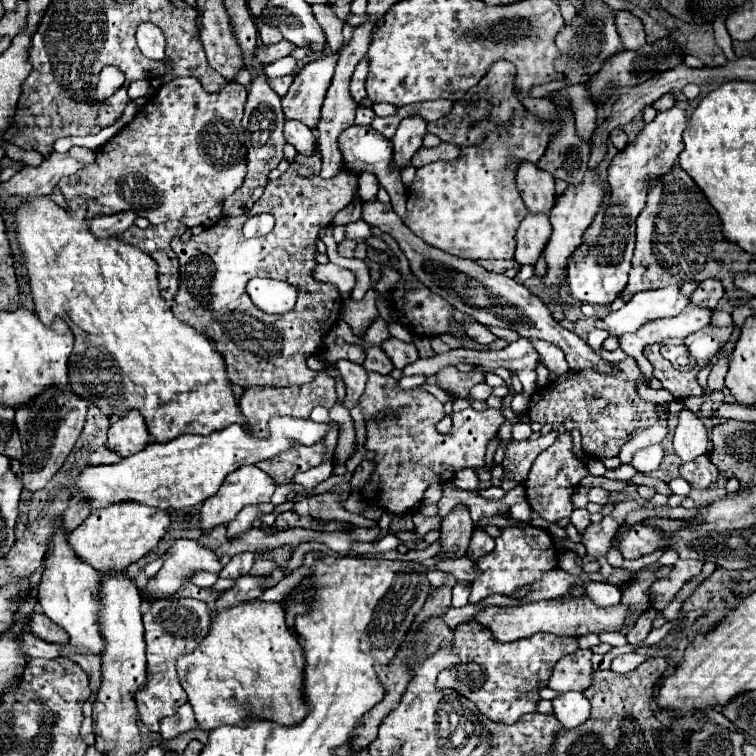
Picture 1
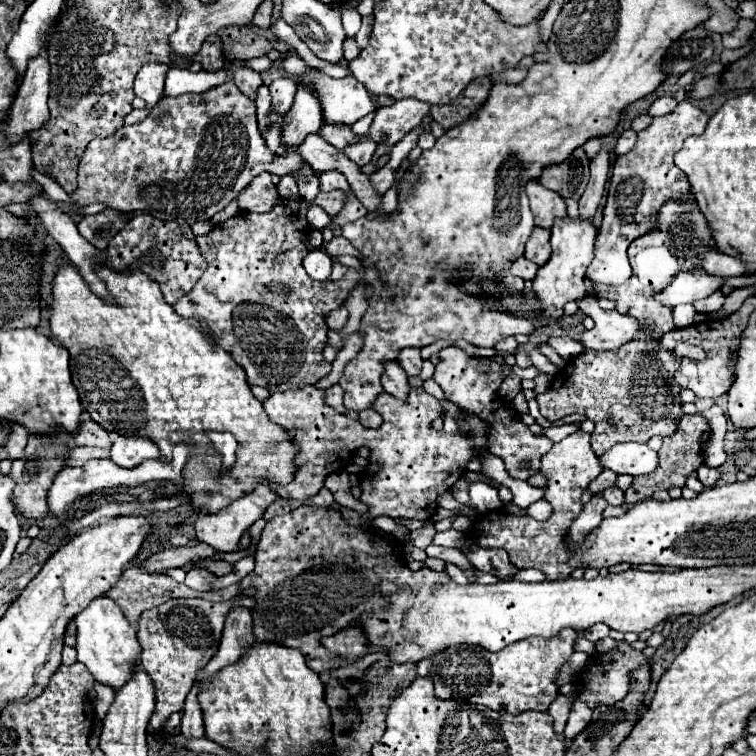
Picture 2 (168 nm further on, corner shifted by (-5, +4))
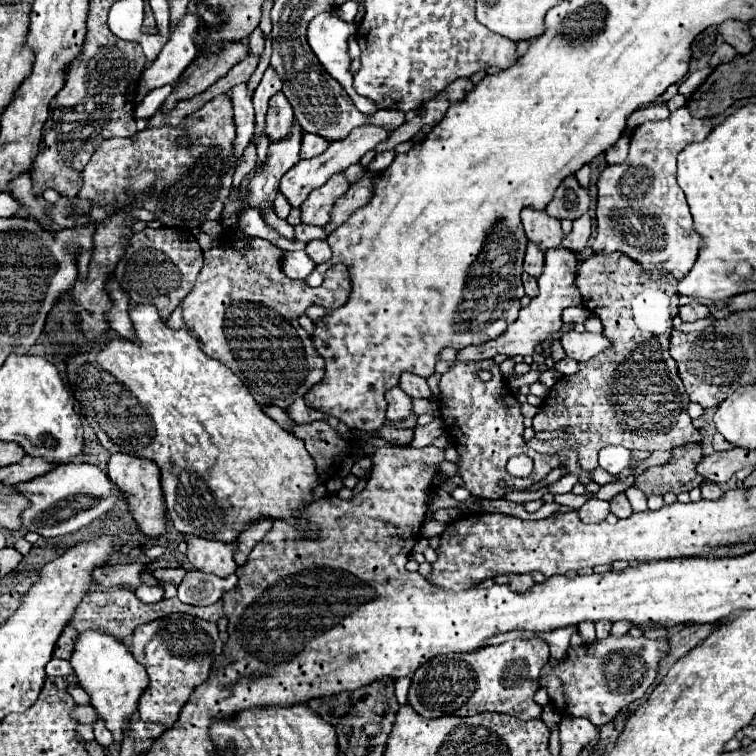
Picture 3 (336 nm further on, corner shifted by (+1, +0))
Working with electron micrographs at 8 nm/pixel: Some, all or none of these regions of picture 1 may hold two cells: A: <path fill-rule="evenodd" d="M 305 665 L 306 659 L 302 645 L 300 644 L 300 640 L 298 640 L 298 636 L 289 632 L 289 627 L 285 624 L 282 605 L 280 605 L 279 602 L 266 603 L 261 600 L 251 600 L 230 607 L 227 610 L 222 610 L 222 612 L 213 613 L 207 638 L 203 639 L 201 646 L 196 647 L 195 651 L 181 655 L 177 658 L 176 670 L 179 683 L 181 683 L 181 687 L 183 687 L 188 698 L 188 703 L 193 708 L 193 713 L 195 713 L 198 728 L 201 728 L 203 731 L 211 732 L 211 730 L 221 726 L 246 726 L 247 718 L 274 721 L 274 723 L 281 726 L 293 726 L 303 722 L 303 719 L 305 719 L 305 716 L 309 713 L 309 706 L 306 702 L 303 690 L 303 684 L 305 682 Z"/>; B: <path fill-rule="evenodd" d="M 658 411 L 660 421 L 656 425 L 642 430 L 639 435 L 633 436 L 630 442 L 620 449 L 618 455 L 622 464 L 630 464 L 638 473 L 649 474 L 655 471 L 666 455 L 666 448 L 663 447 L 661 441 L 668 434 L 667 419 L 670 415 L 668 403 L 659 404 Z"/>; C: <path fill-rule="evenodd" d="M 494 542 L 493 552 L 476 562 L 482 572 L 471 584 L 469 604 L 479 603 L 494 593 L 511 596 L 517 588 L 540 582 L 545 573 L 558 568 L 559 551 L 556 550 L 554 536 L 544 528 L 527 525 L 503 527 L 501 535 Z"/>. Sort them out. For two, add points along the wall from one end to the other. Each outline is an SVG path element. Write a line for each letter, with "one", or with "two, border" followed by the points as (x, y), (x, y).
A: one
B: two, border (660, 444), (651, 444), (641, 448), (630, 459), (630, 463)
C: one

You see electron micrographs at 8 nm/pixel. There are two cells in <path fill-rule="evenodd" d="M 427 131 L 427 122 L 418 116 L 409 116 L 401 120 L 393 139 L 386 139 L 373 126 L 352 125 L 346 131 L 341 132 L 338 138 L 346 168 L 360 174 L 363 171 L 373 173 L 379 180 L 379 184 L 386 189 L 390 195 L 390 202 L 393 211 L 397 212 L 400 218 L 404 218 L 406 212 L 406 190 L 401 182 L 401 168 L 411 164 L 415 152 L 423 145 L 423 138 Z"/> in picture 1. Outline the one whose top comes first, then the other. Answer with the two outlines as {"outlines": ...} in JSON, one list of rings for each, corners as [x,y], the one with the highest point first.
{"outlines":[[[[409,116],[401,120],[392,141],[392,162],[394,169],[401,169],[411,164],[415,152],[423,145],[427,131],[427,122],[418,116]]],[[[352,125],[346,131],[341,132],[338,138],[346,168],[350,171],[360,174],[363,171],[373,173],[379,180],[379,184],[386,189],[390,195],[390,202],[393,211],[397,212],[400,218],[404,218],[406,212],[406,190],[407,188],[401,182],[401,170],[394,169],[392,162],[392,141],[386,139],[378,131],[373,130],[373,126]]]]}

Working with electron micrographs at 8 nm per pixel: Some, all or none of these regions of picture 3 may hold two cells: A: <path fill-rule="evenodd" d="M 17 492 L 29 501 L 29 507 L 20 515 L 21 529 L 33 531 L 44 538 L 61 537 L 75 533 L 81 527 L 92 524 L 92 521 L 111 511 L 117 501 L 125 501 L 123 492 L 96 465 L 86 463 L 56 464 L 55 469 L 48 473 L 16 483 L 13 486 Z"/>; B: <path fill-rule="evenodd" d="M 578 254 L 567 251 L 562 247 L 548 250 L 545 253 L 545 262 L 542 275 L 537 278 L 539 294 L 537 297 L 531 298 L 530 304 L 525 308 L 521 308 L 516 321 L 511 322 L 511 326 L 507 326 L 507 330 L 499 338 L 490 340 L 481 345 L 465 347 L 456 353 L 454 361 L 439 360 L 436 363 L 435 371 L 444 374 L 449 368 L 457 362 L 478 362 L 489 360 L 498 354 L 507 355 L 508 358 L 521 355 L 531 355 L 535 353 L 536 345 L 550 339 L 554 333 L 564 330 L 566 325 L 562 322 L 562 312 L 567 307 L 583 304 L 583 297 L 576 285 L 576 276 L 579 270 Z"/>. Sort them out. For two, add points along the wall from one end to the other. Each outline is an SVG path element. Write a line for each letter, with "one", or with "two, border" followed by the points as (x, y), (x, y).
A: one
B: one

